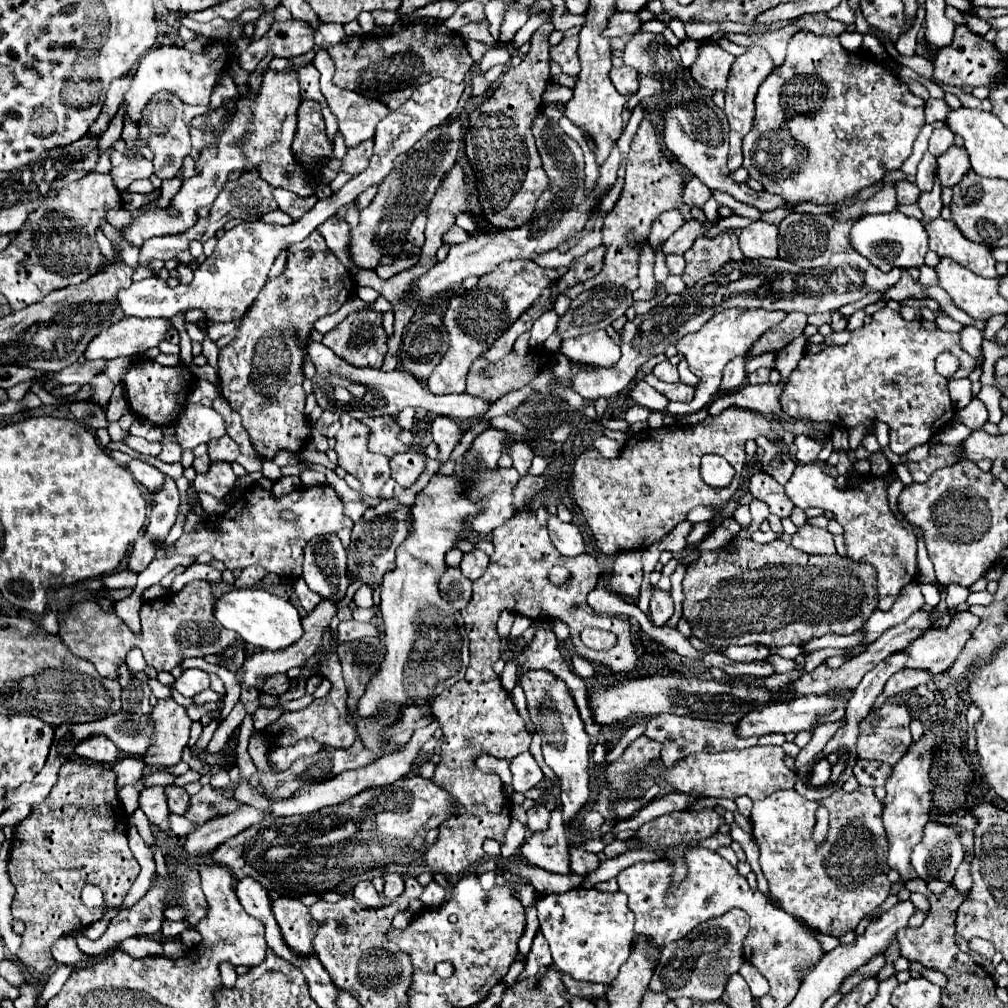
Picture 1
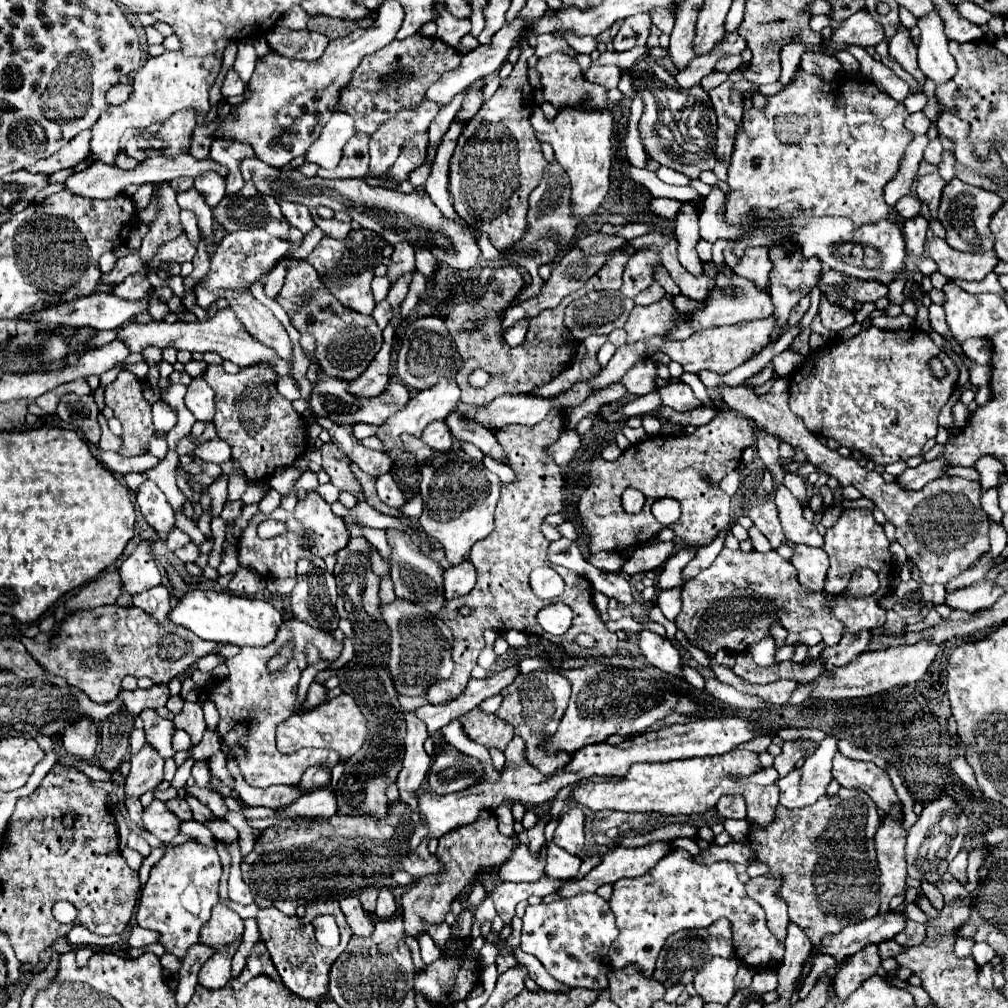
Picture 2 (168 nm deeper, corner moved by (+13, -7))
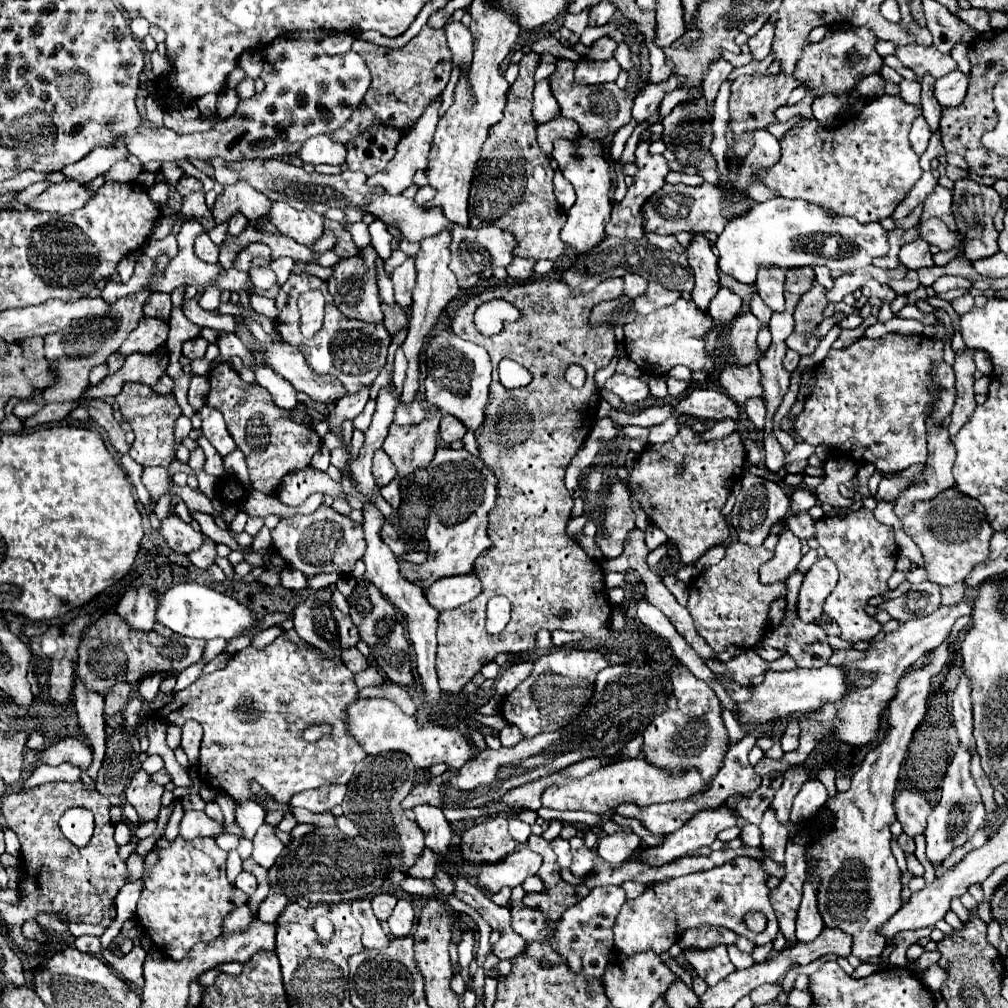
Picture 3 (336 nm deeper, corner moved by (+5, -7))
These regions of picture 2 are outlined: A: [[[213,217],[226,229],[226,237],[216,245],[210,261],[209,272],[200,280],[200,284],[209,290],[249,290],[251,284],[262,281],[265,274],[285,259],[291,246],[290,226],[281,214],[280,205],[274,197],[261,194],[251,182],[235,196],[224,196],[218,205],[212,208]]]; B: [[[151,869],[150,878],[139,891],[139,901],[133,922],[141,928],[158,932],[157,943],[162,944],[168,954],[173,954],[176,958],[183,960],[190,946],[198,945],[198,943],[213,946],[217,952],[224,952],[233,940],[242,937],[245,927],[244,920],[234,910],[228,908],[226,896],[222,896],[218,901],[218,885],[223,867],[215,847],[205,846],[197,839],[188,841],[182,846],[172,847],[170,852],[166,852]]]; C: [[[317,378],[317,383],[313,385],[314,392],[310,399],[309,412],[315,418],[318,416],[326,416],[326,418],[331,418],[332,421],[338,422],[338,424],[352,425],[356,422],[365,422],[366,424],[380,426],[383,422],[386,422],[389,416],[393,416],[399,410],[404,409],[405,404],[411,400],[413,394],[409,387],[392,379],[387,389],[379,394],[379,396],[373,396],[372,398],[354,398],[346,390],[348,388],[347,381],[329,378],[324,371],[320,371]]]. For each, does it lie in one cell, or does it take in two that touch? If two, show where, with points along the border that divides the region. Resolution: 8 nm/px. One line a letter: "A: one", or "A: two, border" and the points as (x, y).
A: two, border (227, 233), (238, 229), (259, 227), (290, 243)
B: two, border (218, 901), (211, 908), (209, 918), (200, 929), (199, 942)
C: one

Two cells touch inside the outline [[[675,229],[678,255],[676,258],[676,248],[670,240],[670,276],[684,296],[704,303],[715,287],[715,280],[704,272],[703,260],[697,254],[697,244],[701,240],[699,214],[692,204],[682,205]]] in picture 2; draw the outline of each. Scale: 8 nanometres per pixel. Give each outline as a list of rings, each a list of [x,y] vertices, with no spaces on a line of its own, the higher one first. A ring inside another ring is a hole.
[[[690,203],[682,205],[676,218],[675,239],[678,240],[677,258],[680,264],[695,277],[702,276],[703,260],[698,257],[697,244],[701,240],[699,233],[699,214]]]
[[[670,240],[670,276],[672,281],[680,287],[684,296],[703,303],[715,287],[715,280],[710,278],[708,274],[704,273],[702,276],[695,277],[684,269],[684,266],[676,258],[676,248],[674,248],[672,240]]]

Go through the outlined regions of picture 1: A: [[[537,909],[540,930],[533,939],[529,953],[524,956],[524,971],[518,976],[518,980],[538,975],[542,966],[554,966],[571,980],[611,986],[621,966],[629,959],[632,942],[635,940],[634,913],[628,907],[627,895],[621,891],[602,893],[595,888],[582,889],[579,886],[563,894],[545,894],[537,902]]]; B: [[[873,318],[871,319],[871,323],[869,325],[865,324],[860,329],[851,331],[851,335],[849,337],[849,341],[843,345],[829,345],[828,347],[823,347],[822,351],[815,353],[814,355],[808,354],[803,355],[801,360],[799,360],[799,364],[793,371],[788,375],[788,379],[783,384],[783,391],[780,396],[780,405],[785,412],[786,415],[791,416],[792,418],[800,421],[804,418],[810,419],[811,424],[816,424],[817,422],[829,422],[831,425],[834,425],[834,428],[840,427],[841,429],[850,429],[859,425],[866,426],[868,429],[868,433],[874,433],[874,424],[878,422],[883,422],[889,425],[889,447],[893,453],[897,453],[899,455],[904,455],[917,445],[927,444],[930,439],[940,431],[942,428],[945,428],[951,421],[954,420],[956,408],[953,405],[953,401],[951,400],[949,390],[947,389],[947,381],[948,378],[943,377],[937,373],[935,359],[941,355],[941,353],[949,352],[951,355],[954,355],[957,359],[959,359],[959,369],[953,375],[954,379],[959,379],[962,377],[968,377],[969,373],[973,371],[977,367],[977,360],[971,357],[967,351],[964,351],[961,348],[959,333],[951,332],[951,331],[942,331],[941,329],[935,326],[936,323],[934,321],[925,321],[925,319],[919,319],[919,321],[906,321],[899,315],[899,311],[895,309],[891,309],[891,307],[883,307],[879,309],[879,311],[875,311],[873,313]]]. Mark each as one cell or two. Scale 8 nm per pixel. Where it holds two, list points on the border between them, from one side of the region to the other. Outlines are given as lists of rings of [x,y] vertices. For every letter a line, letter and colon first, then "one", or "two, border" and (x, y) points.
A: two, border (540, 929), (549, 948), (552, 965)
B: one

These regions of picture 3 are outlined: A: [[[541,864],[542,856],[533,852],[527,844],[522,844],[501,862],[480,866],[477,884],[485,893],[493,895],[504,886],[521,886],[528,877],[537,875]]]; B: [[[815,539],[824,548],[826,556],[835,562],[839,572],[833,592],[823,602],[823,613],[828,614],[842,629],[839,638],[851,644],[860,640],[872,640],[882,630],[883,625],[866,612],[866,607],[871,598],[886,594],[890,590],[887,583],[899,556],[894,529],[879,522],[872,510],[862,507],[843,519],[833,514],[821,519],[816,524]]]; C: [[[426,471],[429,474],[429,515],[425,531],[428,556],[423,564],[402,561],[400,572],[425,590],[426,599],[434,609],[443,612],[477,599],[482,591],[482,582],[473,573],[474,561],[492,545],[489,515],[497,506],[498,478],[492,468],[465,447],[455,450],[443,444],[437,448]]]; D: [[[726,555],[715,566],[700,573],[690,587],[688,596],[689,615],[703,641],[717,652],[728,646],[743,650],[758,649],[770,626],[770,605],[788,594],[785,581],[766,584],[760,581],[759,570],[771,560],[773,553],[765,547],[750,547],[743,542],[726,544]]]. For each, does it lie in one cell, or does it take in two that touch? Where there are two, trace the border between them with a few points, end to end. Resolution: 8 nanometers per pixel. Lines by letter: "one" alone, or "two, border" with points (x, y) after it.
A: one
B: one
C: two, border (472, 571), (436, 579), (426, 590)
D: one

